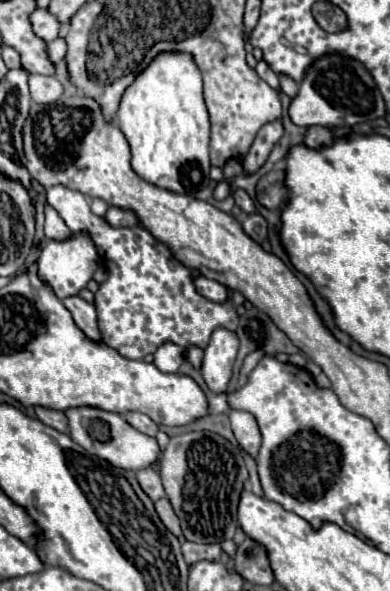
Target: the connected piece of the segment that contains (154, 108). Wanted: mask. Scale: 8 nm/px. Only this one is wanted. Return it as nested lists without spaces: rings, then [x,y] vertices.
[[[160,52],[126,88],[116,124],[132,148],[134,172],[160,188],[196,194],[210,184],[210,122],[202,98],[202,74],[188,52]]]

